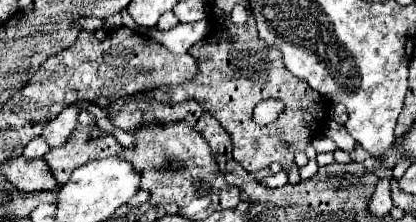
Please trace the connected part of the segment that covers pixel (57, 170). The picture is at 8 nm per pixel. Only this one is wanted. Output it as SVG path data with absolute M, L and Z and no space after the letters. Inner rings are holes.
M84 110L78 118L78 128L74 130L74 136L70 136L70 140L64 146L52 148L44 156L44 160L48 162L58 184L66 184L74 168L86 164L88 160L96 160L120 152L122 146L116 142L116 138L110 132L100 130L96 118ZM90 128L94 128L94 136L90 136Z

